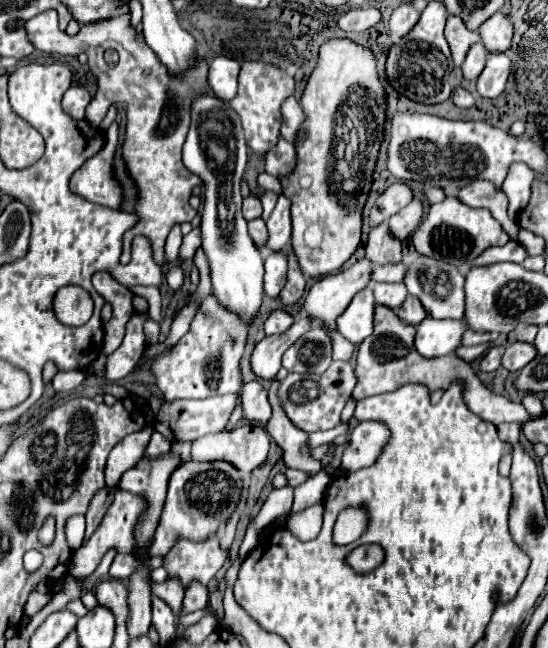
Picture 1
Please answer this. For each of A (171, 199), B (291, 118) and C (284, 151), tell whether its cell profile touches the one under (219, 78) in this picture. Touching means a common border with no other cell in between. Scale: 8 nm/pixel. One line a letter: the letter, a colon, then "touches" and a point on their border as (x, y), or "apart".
A: touches (206, 79)
B: apart
C: apart

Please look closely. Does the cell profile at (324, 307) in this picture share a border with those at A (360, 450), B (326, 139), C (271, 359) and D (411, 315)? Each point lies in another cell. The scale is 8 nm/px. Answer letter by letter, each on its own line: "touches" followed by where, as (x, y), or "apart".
A: apart
B: touches (330, 273)
C: touches (316, 320)
D: apart

